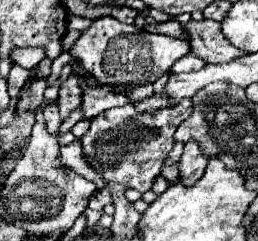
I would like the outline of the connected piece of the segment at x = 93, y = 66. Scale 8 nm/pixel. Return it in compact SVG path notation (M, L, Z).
M103 16L91 22L89 28L81 32L77 42L67 50L69 56L81 62L81 66L95 76L101 84L121 86L121 84L145 84L155 82L161 74L169 72L171 64L189 52L187 40L151 34L139 30L133 24L123 24L113 16Z

